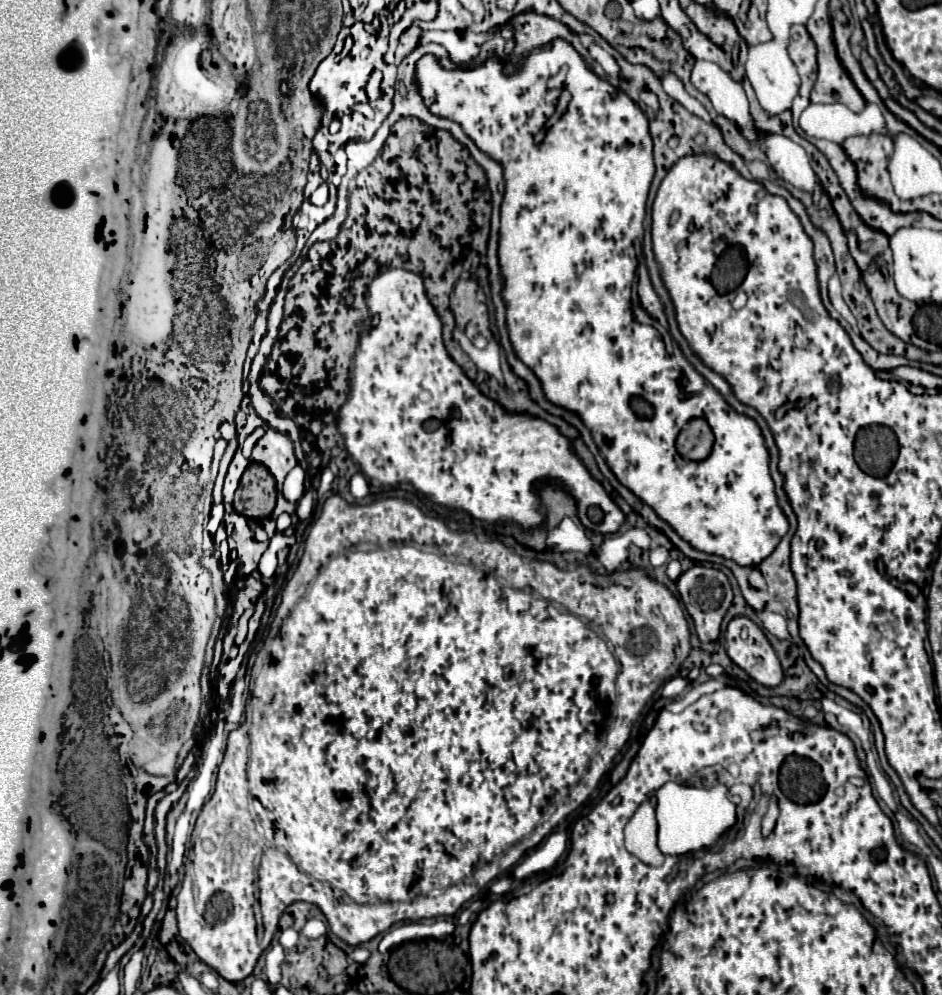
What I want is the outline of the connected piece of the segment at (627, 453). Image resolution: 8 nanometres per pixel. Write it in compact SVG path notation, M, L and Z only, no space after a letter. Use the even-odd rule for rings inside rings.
M562 38L552 40L550 48L548 46L534 48L526 58L520 60L520 68L514 74L506 74L504 66L506 64L502 58L490 56L476 68L446 70L440 66L440 60L436 56L426 54L416 62L414 76L416 76L416 86L420 90L420 96L426 104L426 108L434 116L458 122L462 126L462 130L472 138L472 142L484 154L494 158L504 170L506 192L504 192L504 200L502 200L498 262L500 262L500 274L504 280L502 298L506 304L506 328L508 328L508 336L510 336L510 342L512 342L516 356L538 376L542 390L550 402L554 402L556 406L566 408L582 418L582 422L590 430L600 454L606 458L606 464L616 474L616 478L630 492L634 492L638 498L642 498L650 508L654 508L654 512L662 520L670 522L670 526L674 526L674 530L678 530L678 534L682 538L686 538L686 542L690 542L690 546L694 546L696 550L708 552L708 554L718 554L722 558L734 560L740 566L758 566L758 562L762 562L764 558L768 558L774 552L780 538L788 532L788 518L784 516L782 508L778 506L778 498L774 492L774 480L770 476L770 466L768 466L770 452L764 444L764 436L760 432L760 426L752 418L732 410L728 406L728 402L722 398L722 394L718 394L718 390L714 390L714 386L710 386L710 382L706 382L702 376L698 376L692 370L692 366L686 362L684 354L678 348L674 348L674 346L668 348L662 334L652 324L636 322L636 318L632 314L632 278L636 276L636 248L634 248L634 244L642 242L642 236L644 236L642 222L646 216L646 198L648 198L650 182L654 178L653 143L649 132L649 119L646 114L642 114L642 108L624 90L614 88L608 80L596 76L588 68L588 64L584 62L584 58L574 50L574 46ZM540 62L564 62L564 66L568 68L566 80L564 80L564 86L572 96L568 106L560 106L560 88L548 86L548 80L554 78L554 72L550 68L542 70ZM632 396L642 396L654 408L652 418L632 416L632 408L630 408ZM688 418L708 420L708 424L712 426L714 436L716 436L716 442L714 442L710 456L706 460L702 460L700 464L692 462L692 460L682 460L674 448L674 440L680 432L680 422L688 422Z

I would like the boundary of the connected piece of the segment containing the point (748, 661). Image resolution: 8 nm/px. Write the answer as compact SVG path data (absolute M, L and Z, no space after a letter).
M736 616L726 630L726 652L748 676L764 686L778 686L784 678L780 660L760 630L750 618Z

